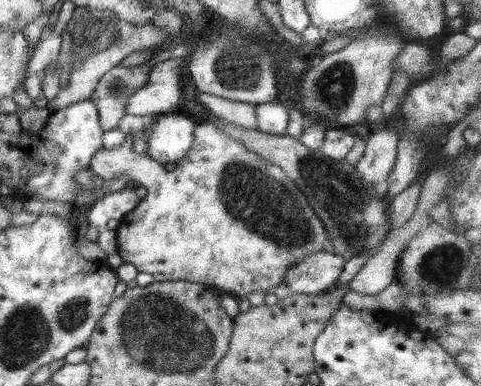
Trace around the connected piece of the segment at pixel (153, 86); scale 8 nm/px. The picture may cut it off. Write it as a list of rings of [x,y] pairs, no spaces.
[[[172,57],[156,63],[144,87],[132,93],[126,102],[126,114],[151,117],[168,114],[177,108],[183,87],[189,82],[187,59]]]

